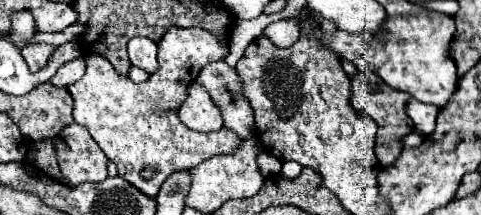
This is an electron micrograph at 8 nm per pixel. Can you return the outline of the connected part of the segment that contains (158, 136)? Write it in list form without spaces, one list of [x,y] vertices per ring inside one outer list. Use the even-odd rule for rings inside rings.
[[[174,27],[162,37],[162,41],[158,43],[160,69],[158,69],[158,73],[150,75],[150,79],[146,83],[132,83],[130,77],[122,77],[120,73],[116,73],[114,67],[110,65],[110,61],[106,61],[104,57],[86,55],[84,57],[84,61],[86,61],[84,77],[68,87],[68,91],[74,97],[74,121],[84,125],[90,131],[92,139],[98,143],[98,147],[104,151],[104,155],[116,163],[118,175],[122,179],[126,179],[130,185],[134,185],[144,195],[156,197],[160,185],[166,181],[166,177],[172,171],[196,167],[214,155],[234,153],[234,149],[238,149],[238,145],[242,141],[232,129],[220,129],[214,133],[198,133],[198,131],[192,131],[186,125],[182,125],[182,121],[178,119],[178,107],[186,99],[186,87],[190,85],[190,81],[194,81],[198,77],[198,73],[202,71],[204,65],[208,65],[212,61],[222,61],[226,55],[228,55],[226,47],[218,41],[218,37],[200,27],[192,27],[192,29]]]

